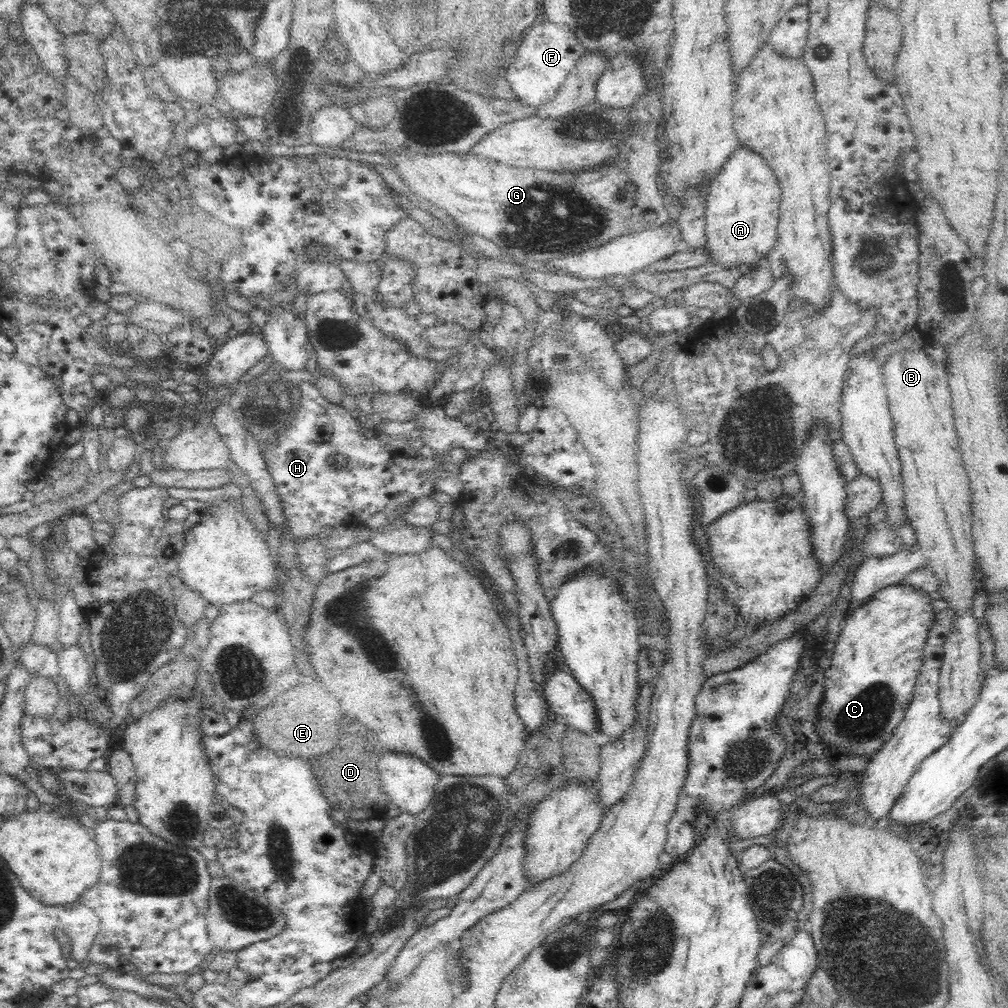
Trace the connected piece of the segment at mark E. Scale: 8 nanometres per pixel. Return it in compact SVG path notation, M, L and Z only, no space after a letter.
M318 682L298 684L274 698L274 702L254 716L254 735L260 745L288 757L318 756L330 752L336 746L338 722L342 718L342 706L334 702L332 692L326 692Z

